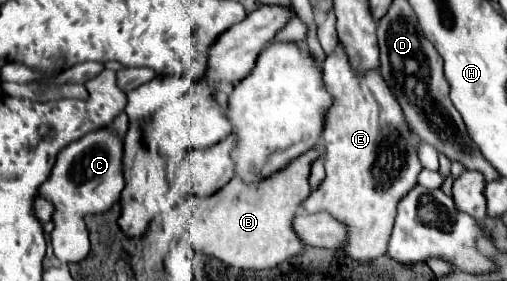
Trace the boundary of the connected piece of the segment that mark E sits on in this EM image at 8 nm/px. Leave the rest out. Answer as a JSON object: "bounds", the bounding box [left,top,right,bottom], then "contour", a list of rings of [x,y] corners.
{"bounds":[301,46,421,264],"contour":[[[341,46],[331,56],[327,56],[323,64],[323,84],[325,90],[333,96],[333,104],[323,112],[323,132],[321,132],[321,138],[325,142],[327,176],[319,184],[319,188],[309,194],[305,204],[301,204],[301,210],[307,214],[327,212],[337,222],[345,224],[347,240],[343,246],[339,246],[339,252],[343,252],[353,262],[369,264],[385,252],[385,246],[389,246],[389,232],[393,230],[399,198],[403,198],[417,184],[421,162],[417,158],[415,146],[419,144],[419,138],[415,138],[409,132],[401,114],[401,106],[387,88],[385,80],[377,72],[367,72],[365,76],[357,76],[355,72],[351,72],[349,60]]]}

